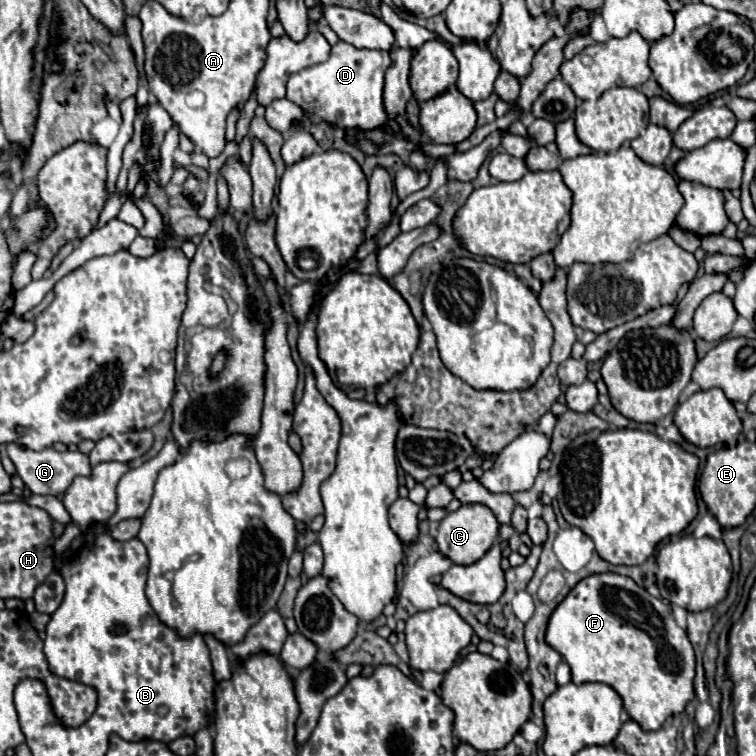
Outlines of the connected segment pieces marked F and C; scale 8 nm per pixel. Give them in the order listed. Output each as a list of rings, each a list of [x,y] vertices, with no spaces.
[[[598,573],[582,579],[566,599],[556,607],[548,621],[546,641],[554,647],[572,669],[572,681],[580,683],[606,683],[622,697],[628,715],[646,731],[660,729],[664,719],[682,713],[686,703],[694,699],[694,651],[688,635],[678,627],[672,609],[648,595],[646,589],[636,585],[630,577],[616,573]]]
[[[478,503],[462,505],[460,509],[456,509],[454,513],[448,513],[440,521],[434,541],[438,545],[438,551],[444,557],[448,557],[452,563],[456,563],[456,565],[472,565],[492,547],[494,539],[498,539],[498,527],[500,525],[498,525],[494,513],[488,507],[478,505]]]

